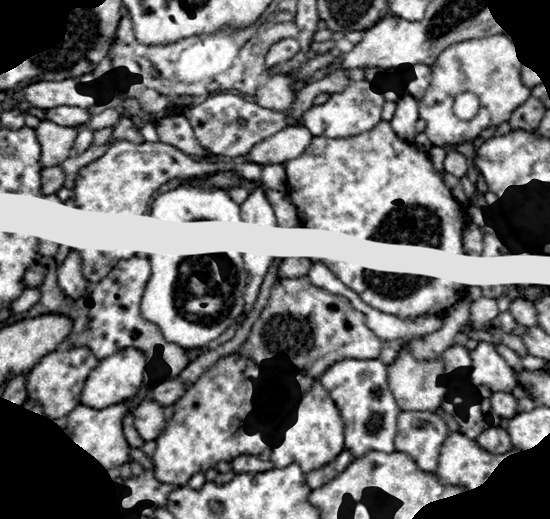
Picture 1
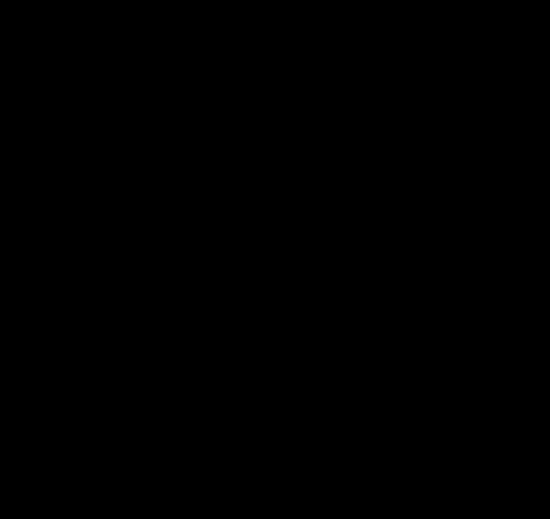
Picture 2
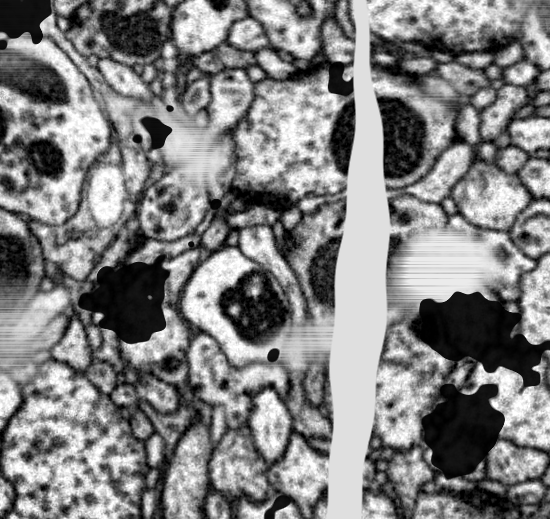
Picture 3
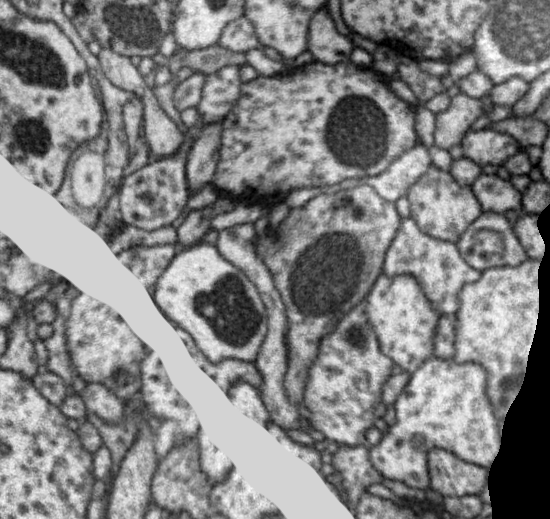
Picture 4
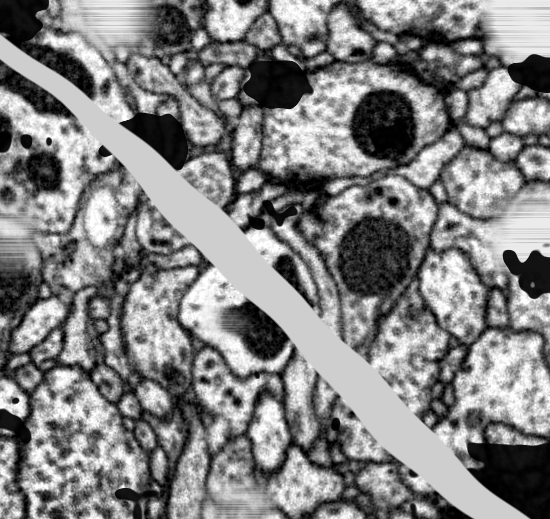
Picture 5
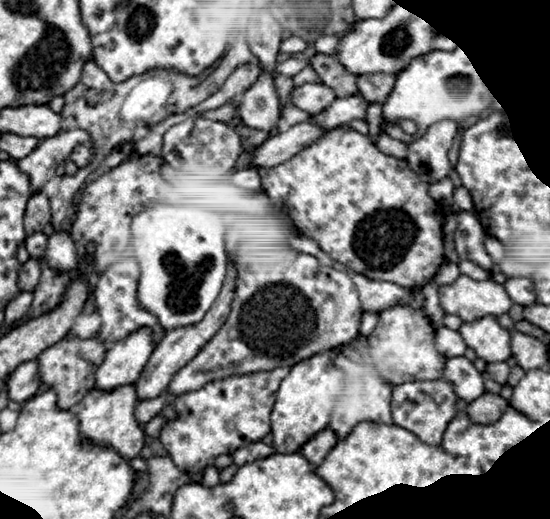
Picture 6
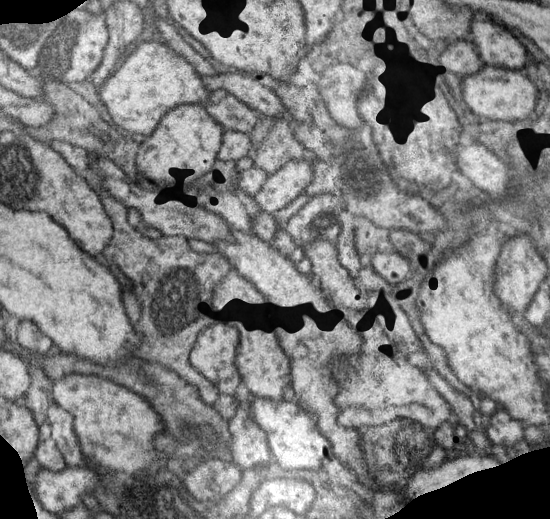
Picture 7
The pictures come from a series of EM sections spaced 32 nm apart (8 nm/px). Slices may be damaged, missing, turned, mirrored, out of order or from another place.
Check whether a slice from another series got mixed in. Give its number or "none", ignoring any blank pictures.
7

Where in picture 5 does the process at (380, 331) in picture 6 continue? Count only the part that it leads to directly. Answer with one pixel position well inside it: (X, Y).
(478, 186)

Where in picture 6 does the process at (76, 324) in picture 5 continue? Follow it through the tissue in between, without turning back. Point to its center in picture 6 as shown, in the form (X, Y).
(40, 164)

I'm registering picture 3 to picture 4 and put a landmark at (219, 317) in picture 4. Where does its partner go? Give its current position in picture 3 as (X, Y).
(245, 314)

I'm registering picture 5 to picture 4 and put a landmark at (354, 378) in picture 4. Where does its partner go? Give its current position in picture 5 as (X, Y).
(411, 355)

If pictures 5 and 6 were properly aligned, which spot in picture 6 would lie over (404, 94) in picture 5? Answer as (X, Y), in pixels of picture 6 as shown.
(421, 232)

